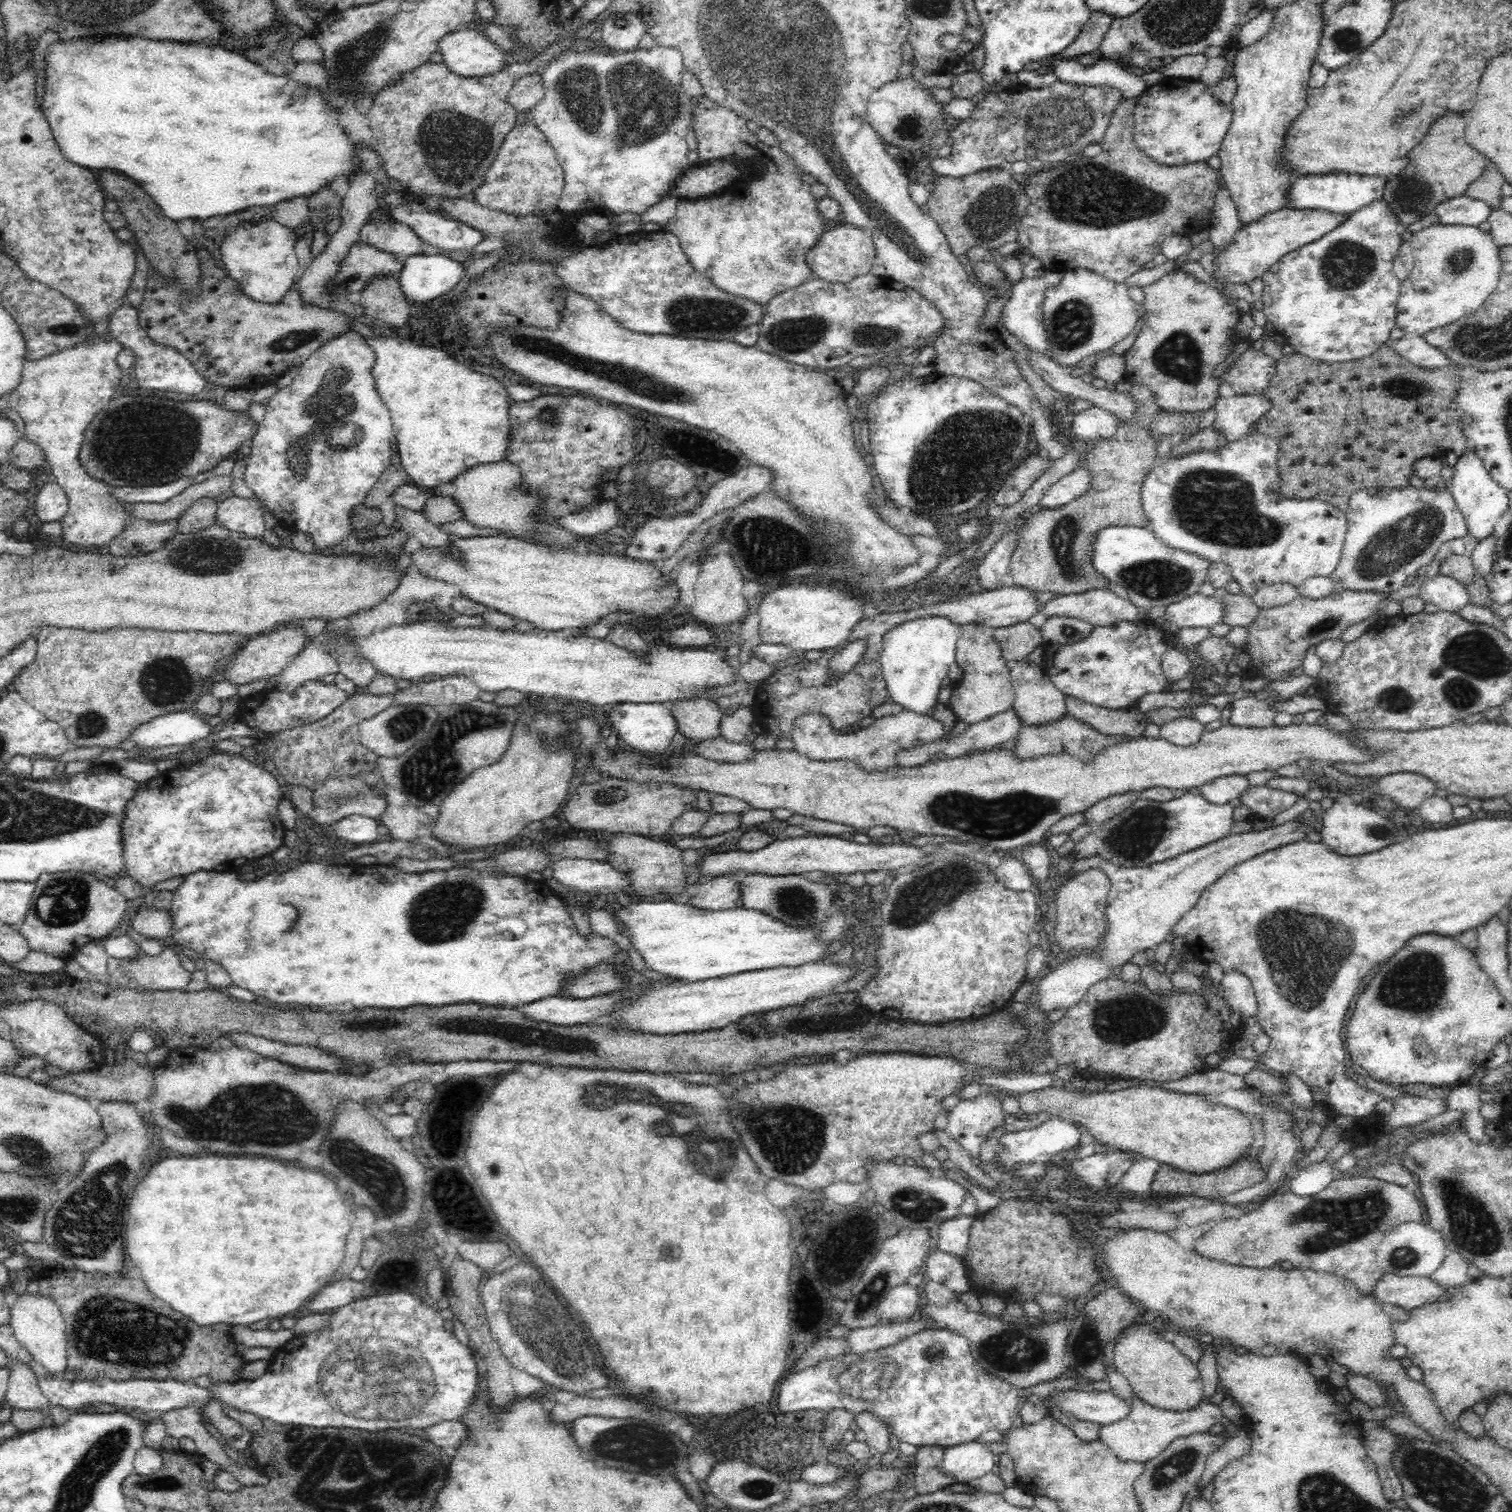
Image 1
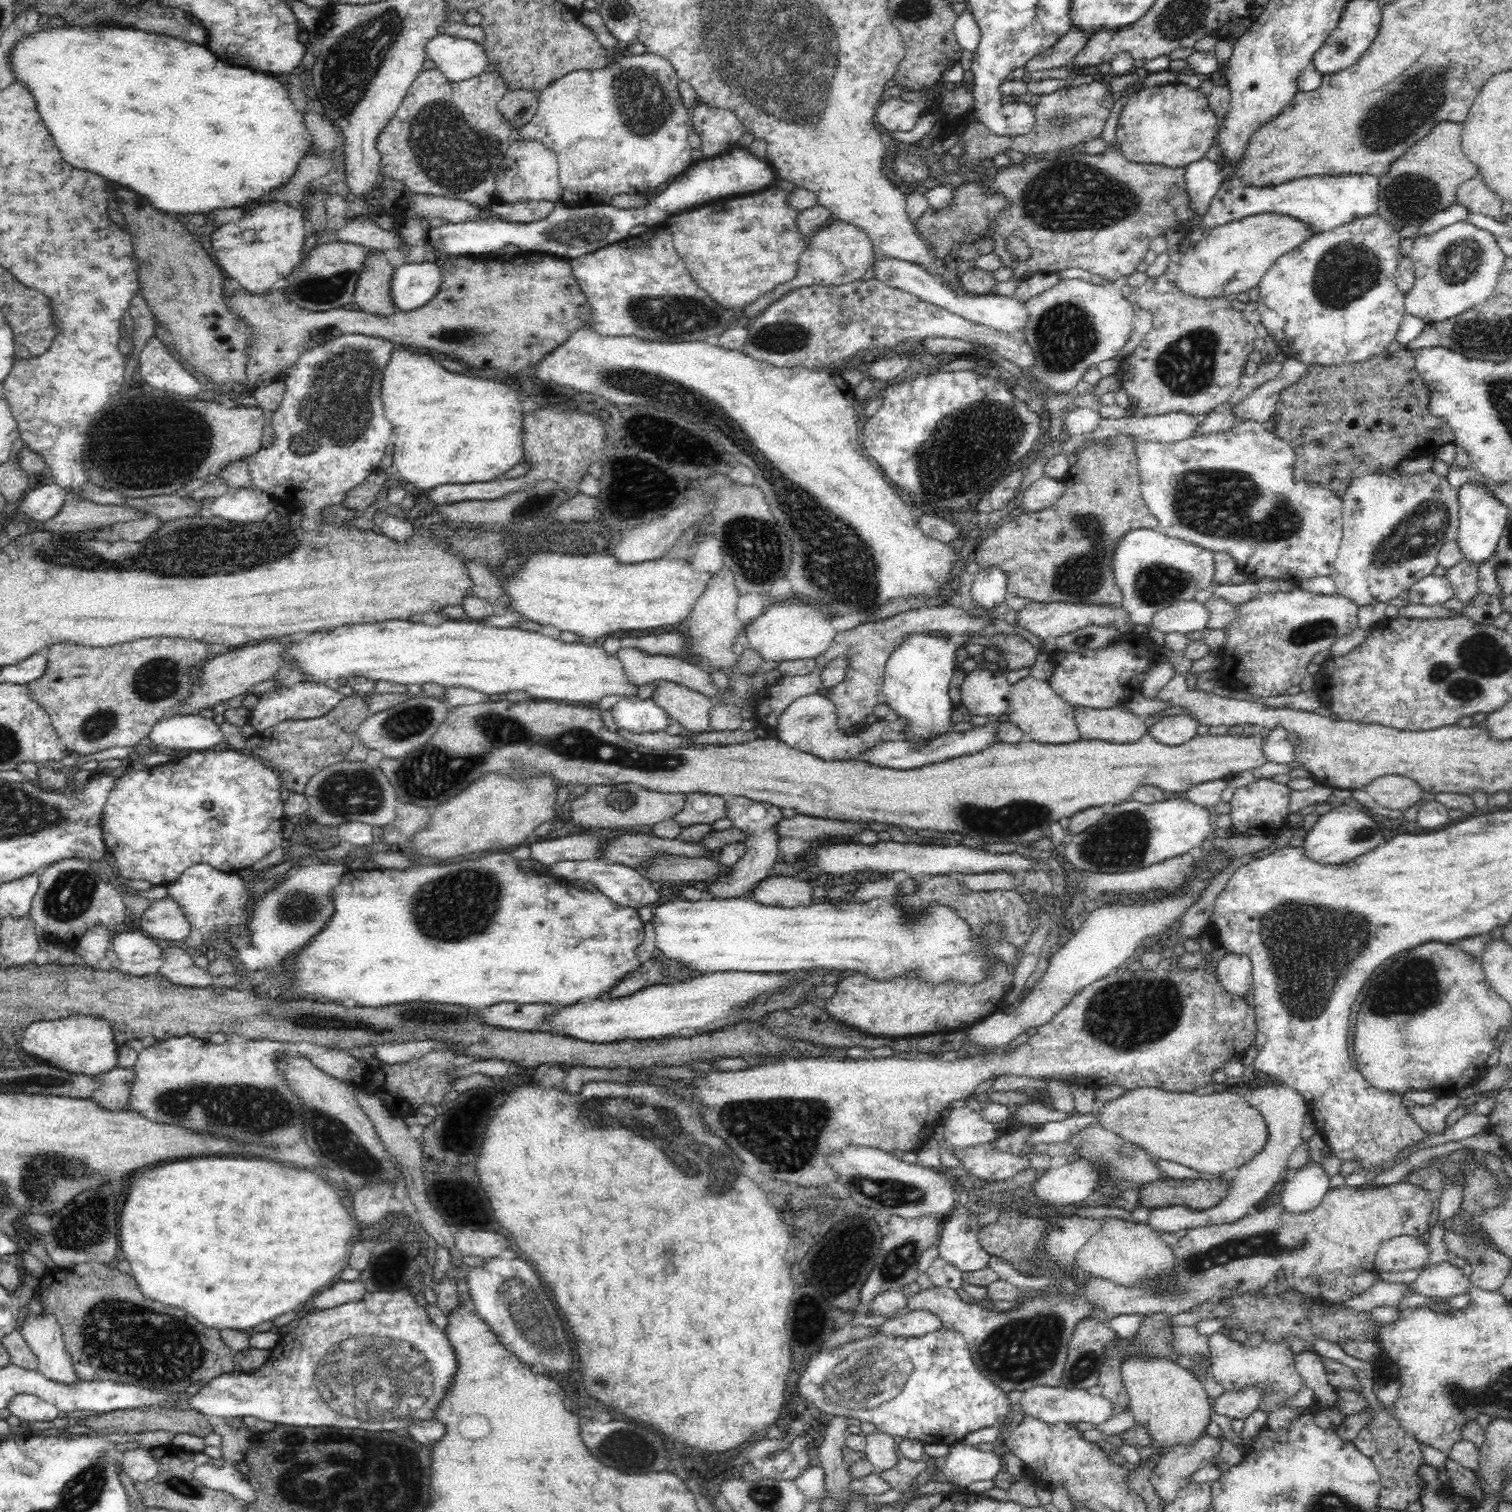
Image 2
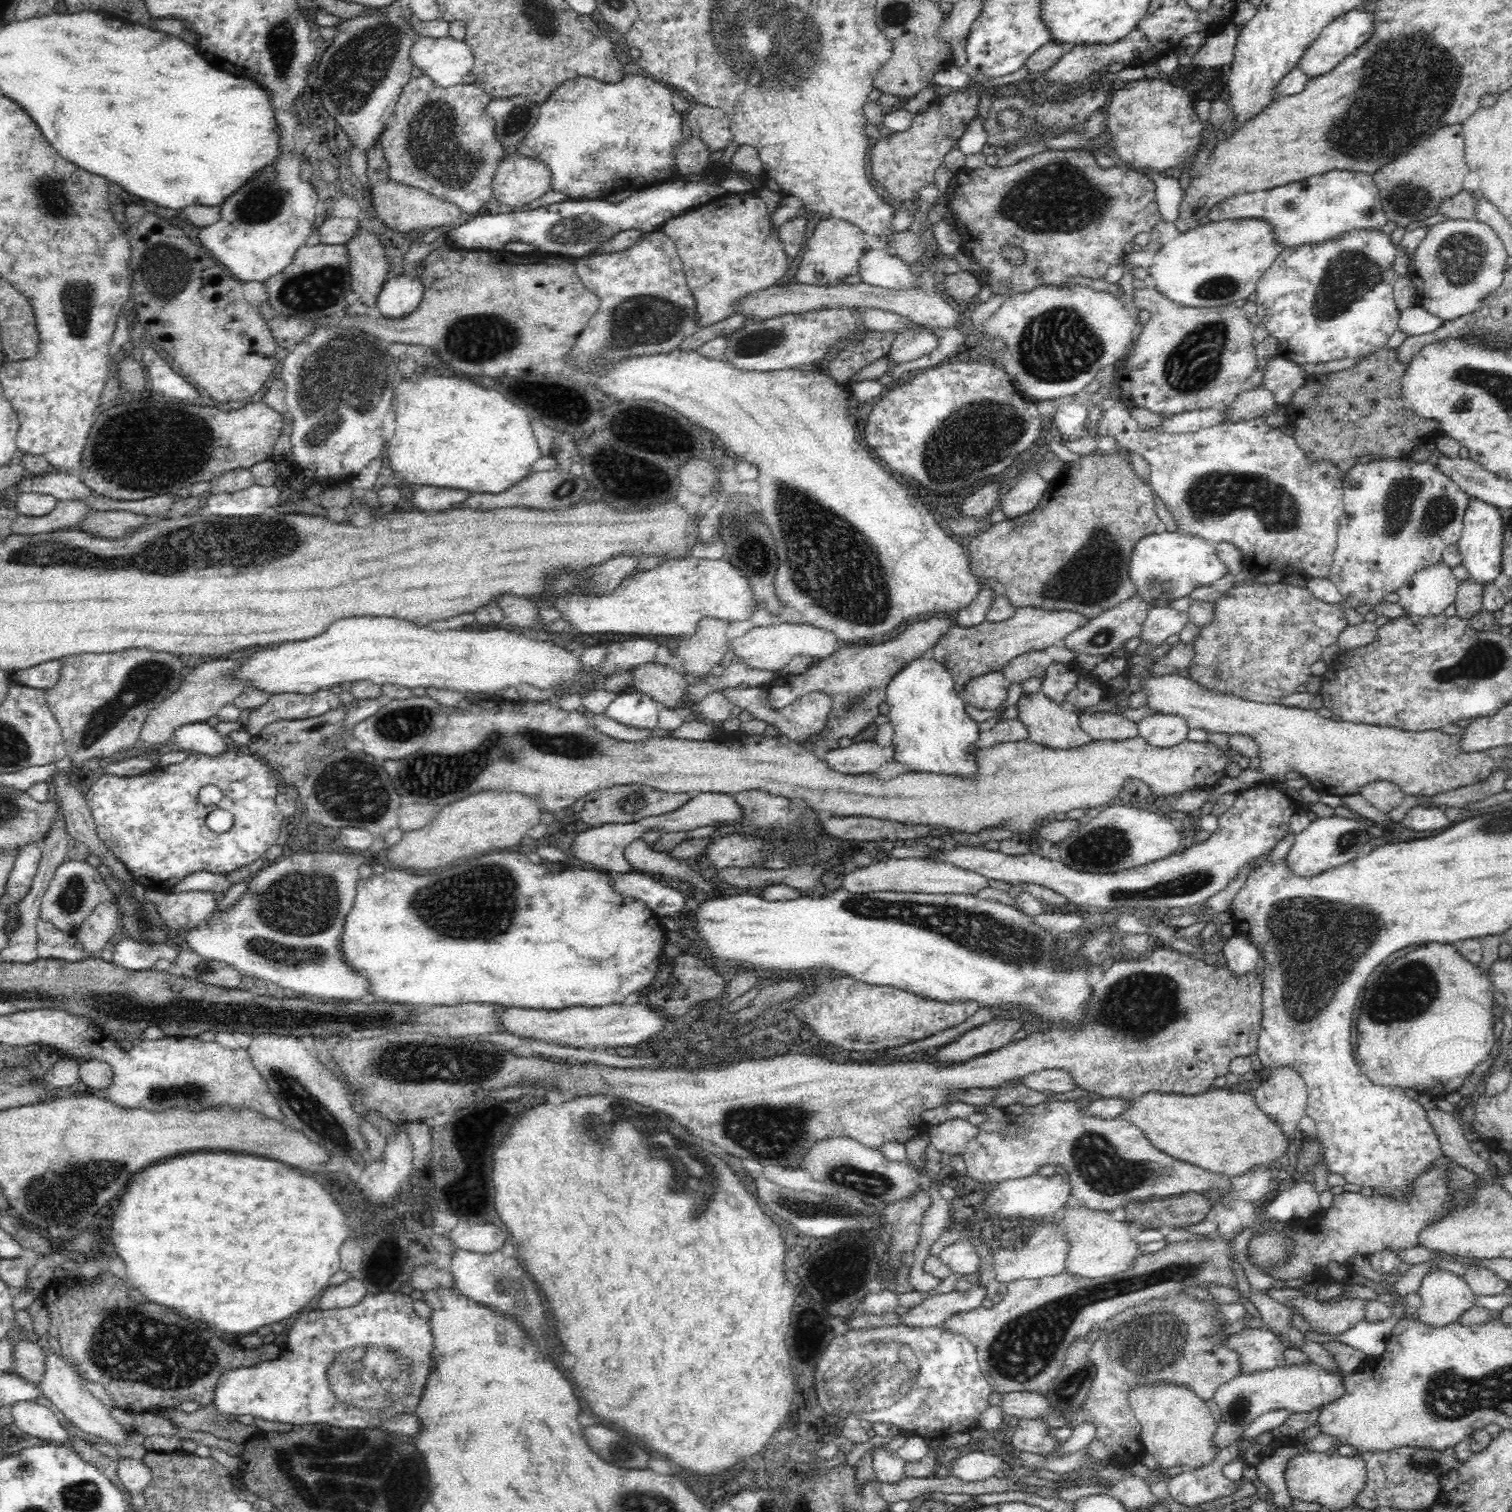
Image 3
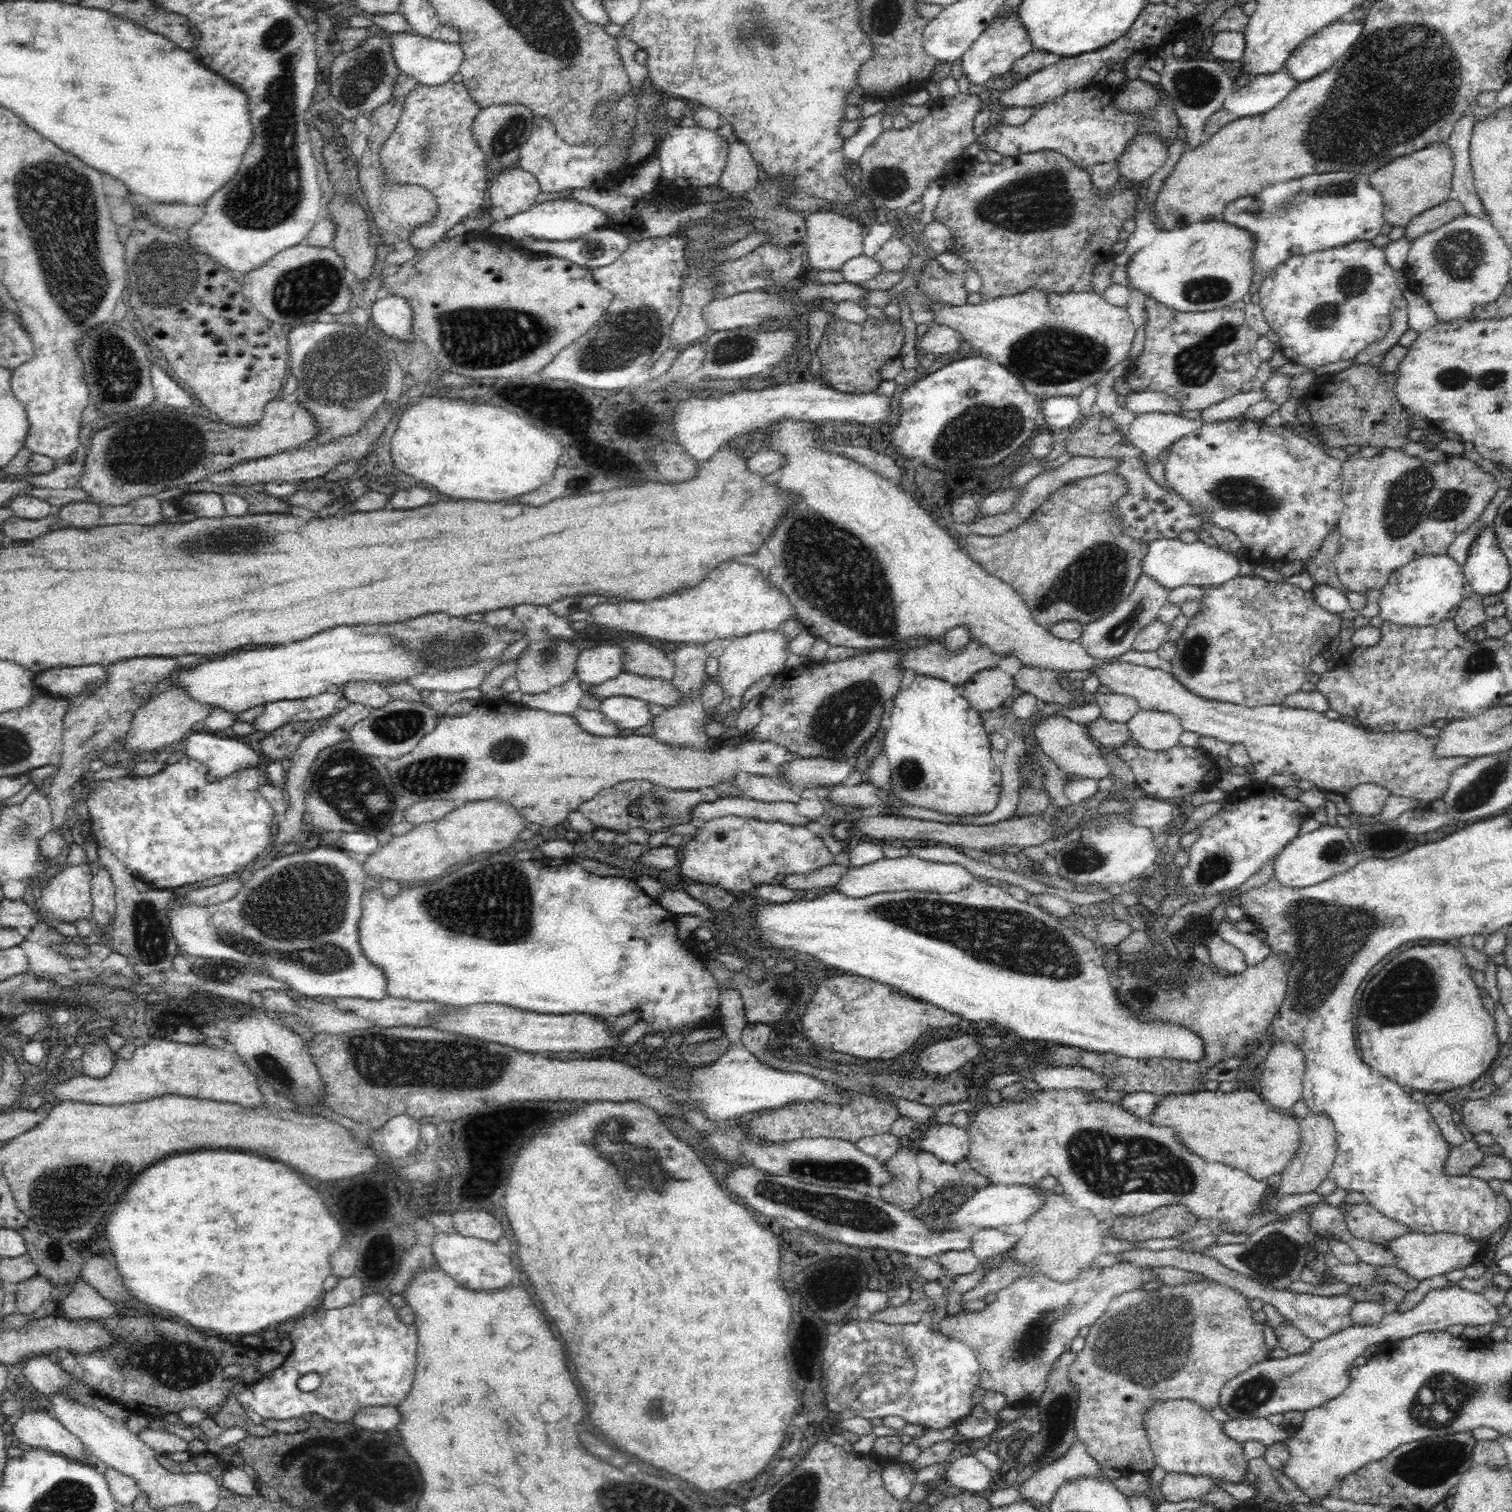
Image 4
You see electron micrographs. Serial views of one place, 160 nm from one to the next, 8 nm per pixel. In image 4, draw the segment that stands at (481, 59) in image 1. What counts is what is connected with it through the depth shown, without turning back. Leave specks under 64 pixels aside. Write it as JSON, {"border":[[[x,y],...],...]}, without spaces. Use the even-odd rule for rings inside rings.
{"border":[[[378,26],[370,28],[370,32],[386,40],[390,47],[390,56],[396,68],[404,76],[414,78],[424,86],[438,86],[458,72],[463,59],[463,52],[459,43],[442,42],[439,38],[420,38],[413,33],[389,33]]]}

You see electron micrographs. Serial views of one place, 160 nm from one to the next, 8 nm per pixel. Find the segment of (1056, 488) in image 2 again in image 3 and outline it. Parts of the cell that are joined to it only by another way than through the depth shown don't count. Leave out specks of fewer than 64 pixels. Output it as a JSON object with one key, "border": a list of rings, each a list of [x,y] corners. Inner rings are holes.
{"border":[[[1026,470],[1014,487],[1000,498],[997,506],[1008,518],[1022,516],[1032,512],[1041,503],[1042,496],[1049,486],[1037,472]]]}

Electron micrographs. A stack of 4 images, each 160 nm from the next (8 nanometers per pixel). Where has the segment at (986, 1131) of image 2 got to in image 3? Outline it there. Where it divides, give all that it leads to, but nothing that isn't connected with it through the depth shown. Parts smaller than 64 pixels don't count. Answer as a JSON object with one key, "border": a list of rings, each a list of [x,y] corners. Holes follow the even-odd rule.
{"border":[[[954,1118],[930,1128],[927,1136],[940,1153],[963,1155],[969,1141],[979,1134],[979,1127],[968,1120]]]}

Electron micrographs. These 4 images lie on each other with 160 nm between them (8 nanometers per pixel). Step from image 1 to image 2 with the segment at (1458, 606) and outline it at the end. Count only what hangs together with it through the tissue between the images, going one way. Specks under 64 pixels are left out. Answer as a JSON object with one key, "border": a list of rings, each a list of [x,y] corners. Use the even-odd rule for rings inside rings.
{"border":[[[1430,575],[1411,585],[1405,596],[1412,604],[1440,605],[1454,597],[1454,591],[1445,575]]]}

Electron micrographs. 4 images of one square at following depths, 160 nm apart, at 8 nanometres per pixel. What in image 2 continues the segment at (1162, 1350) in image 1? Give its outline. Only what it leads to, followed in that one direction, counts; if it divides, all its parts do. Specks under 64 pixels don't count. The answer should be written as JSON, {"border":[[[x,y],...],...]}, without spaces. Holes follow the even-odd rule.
{"border":[[[1137,1355],[1126,1358],[1121,1363],[1121,1381],[1126,1388],[1135,1421],[1147,1428],[1152,1442],[1168,1445],[1164,1447],[1165,1453],[1172,1450],[1172,1446],[1189,1446],[1196,1442],[1198,1436],[1205,1434],[1204,1428],[1211,1420],[1209,1394],[1198,1378],[1194,1377],[1194,1373],[1180,1367],[1174,1359],[1158,1358],[1158,1356],[1154,1356],[1154,1359],[1140,1359]]]}

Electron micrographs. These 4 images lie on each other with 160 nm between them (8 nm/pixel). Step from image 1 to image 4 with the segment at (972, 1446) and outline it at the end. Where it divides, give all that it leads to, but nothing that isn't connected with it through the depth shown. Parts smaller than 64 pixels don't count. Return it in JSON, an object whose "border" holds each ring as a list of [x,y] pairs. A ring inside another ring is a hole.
{"border":[[[966,1453],[947,1465],[946,1476],[954,1487],[954,1492],[982,1492],[989,1488],[992,1475],[976,1455]]]}

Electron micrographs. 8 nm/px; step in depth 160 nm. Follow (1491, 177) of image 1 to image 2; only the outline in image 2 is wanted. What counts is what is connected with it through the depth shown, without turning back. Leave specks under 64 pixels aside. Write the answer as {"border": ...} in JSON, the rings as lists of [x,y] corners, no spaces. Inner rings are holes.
{"border":[[[1481,175],[1474,176],[1460,185],[1457,190],[1455,203],[1462,205],[1471,214],[1483,214],[1492,219],[1501,219],[1505,202],[1483,183]]]}

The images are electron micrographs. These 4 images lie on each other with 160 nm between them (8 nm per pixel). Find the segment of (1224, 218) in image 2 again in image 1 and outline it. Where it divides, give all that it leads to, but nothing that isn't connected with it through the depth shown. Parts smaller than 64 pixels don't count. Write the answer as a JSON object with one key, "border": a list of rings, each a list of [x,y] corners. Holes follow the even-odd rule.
{"border":[[[1333,171],[1324,175],[1305,175],[1294,178],[1288,189],[1288,208],[1302,211],[1318,210],[1330,214],[1350,216],[1360,208],[1383,199],[1388,180],[1380,176],[1365,176],[1343,171]]]}

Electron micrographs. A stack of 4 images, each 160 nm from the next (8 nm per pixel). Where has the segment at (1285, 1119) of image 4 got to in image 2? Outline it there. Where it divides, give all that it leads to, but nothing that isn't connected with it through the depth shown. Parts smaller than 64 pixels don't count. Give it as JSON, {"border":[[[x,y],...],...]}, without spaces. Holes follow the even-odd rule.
{"border":[[[1143,1087],[1116,1100],[1097,1103],[1097,1122],[1129,1145],[1196,1171],[1221,1175],[1253,1160],[1267,1142],[1267,1125],[1261,1112],[1247,1104],[1246,1096],[1232,1089],[1198,1096],[1195,1092],[1167,1092]]]}

